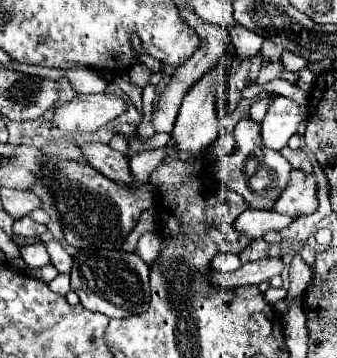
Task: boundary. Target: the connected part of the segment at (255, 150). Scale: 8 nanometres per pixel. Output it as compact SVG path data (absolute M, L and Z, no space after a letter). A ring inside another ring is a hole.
M241 119L235 127L235 151L229 157L223 157L217 161L215 165L215 175L219 181L223 181L231 191L241 191L243 199L247 201L247 205L251 205L251 209L259 209L259 211L271 211L275 201L279 199L279 193L283 193L283 189L287 189L287 181L289 181L289 173L291 173L291 165L289 161L285 161L281 157L281 153L275 153L271 149L263 147L261 141L261 133L259 133L259 125L253 123L251 119Z

